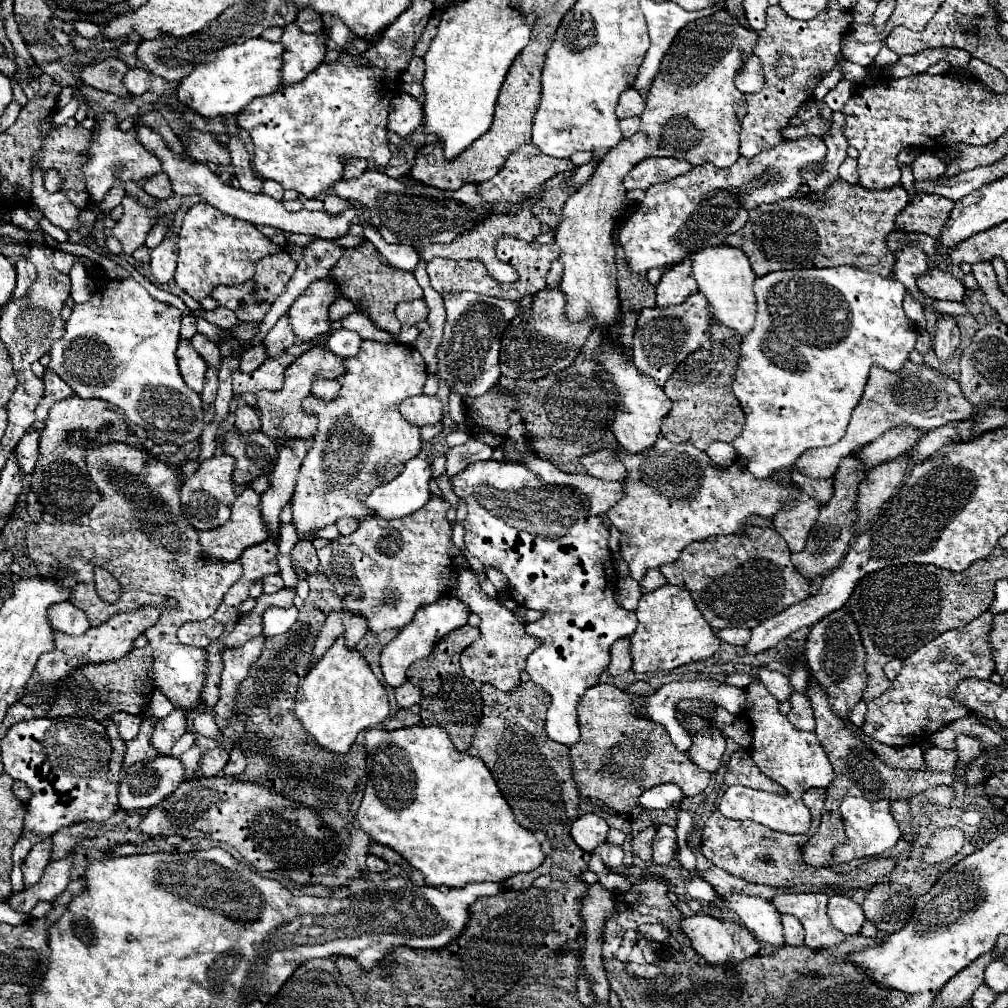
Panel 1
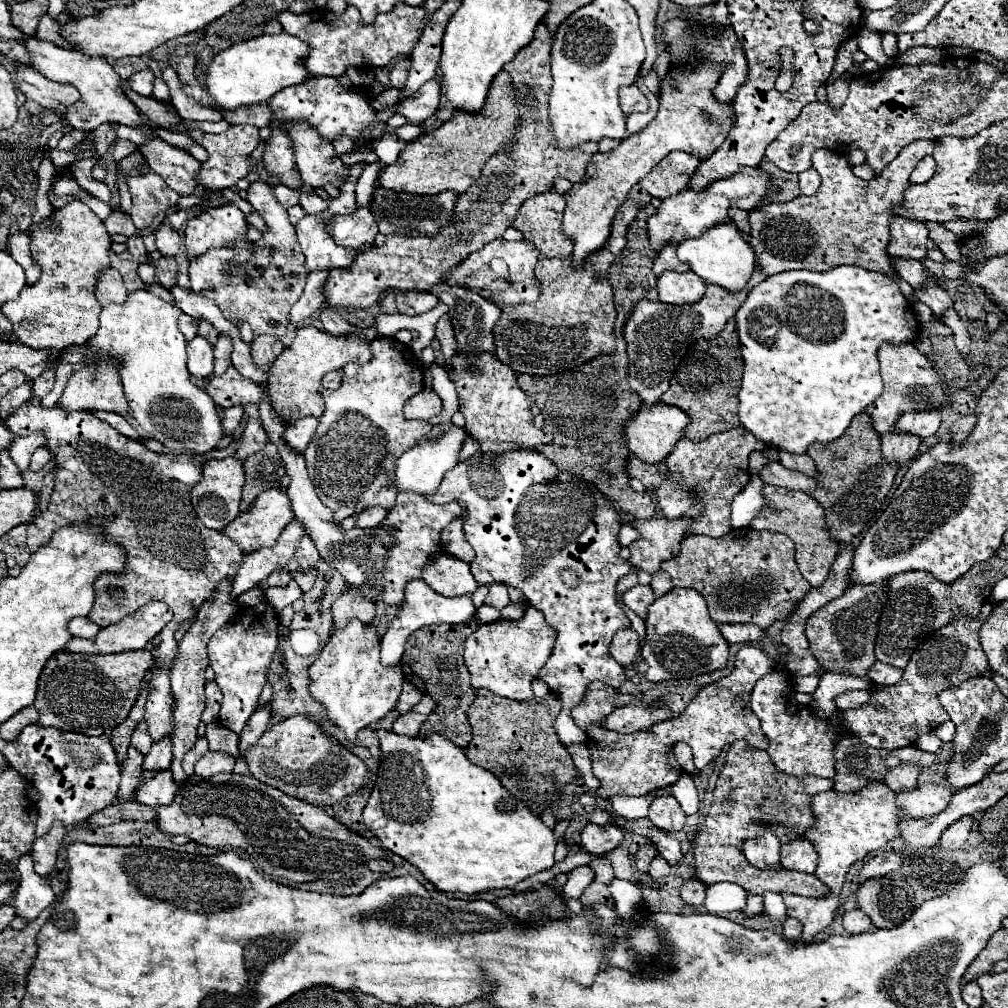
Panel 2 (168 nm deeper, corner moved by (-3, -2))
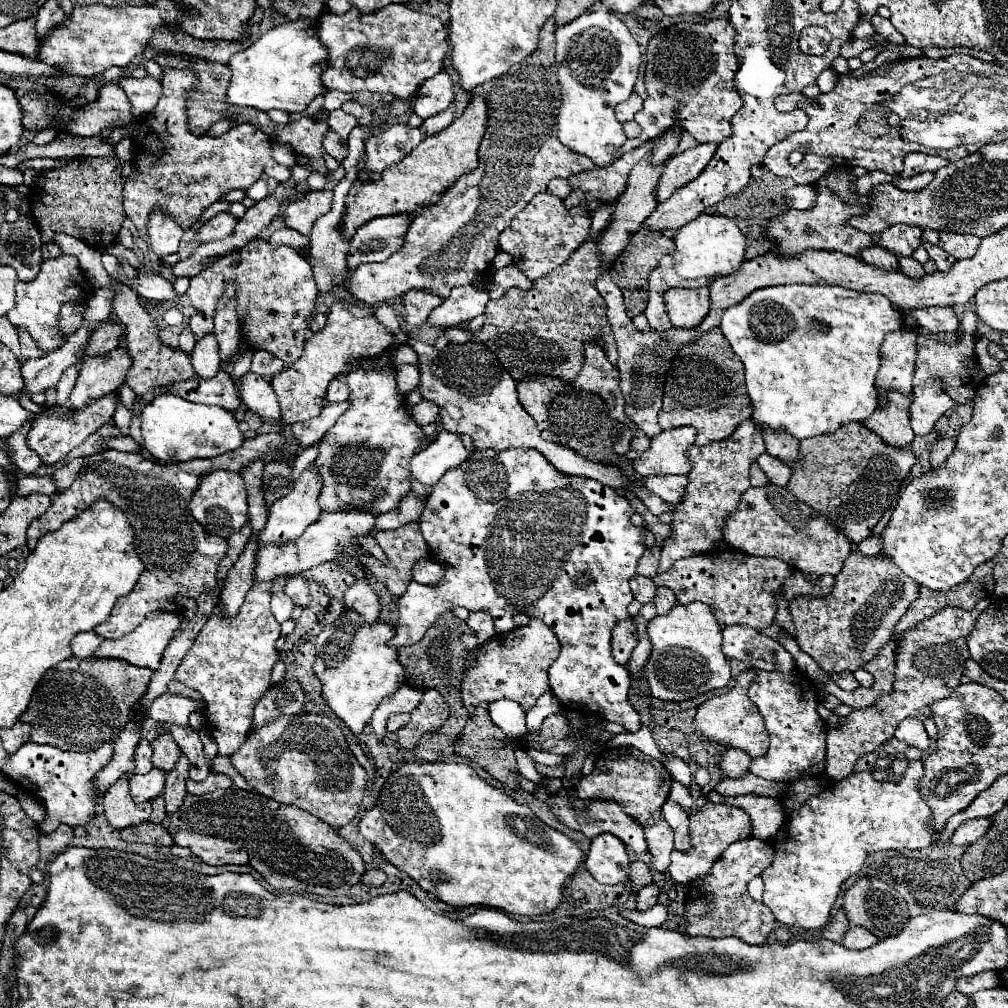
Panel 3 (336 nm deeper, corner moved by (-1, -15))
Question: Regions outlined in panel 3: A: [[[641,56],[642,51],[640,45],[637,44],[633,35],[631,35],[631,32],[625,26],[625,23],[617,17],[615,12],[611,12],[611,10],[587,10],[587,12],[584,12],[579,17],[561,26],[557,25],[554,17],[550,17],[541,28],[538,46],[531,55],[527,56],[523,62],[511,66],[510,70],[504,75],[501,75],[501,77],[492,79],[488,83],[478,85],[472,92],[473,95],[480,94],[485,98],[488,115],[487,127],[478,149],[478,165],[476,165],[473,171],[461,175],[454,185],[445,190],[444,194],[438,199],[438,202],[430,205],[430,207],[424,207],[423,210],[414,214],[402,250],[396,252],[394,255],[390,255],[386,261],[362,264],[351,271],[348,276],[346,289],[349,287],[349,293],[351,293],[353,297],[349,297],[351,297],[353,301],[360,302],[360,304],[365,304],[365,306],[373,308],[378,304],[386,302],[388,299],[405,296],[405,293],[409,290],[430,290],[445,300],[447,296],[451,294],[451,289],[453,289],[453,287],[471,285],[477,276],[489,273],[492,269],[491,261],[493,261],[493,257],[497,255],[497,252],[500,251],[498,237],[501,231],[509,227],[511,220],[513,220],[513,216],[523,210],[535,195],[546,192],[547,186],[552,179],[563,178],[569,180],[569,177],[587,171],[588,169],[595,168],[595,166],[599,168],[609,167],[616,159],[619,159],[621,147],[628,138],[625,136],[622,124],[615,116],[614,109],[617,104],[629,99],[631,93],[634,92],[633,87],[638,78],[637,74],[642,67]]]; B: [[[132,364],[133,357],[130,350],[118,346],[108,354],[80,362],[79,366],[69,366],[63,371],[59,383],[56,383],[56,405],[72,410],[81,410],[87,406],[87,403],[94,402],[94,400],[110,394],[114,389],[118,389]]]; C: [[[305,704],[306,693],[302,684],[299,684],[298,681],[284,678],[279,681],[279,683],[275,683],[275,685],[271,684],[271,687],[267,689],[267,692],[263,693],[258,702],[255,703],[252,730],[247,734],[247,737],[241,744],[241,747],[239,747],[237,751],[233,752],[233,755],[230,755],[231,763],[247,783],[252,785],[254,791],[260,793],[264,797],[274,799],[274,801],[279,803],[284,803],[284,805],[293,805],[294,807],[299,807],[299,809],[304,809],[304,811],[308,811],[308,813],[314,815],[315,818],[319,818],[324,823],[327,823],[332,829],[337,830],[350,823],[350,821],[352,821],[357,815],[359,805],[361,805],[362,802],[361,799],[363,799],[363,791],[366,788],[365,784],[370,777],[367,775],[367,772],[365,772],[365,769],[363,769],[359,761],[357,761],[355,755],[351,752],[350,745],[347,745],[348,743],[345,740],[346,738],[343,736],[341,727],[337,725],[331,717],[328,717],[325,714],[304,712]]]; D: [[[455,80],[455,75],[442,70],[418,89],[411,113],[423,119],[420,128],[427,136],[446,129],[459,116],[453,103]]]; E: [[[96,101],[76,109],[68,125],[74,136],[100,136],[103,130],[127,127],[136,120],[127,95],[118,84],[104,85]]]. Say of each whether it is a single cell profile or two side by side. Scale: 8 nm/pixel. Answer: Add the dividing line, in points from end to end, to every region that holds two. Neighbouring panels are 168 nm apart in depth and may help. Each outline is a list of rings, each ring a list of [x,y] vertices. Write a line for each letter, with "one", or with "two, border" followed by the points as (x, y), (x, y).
A: two, border (557, 25), (554, 61), (561, 100), (556, 117), (557, 137), (595, 165)
B: two, border (79, 366), (76, 379), (68, 396), (70, 407)
C: two, border (303, 712), (287, 715), (280, 714), (271, 718), (265, 724), (252, 729)
D: two, border (452, 102), (436, 115), (423, 120)
E: one

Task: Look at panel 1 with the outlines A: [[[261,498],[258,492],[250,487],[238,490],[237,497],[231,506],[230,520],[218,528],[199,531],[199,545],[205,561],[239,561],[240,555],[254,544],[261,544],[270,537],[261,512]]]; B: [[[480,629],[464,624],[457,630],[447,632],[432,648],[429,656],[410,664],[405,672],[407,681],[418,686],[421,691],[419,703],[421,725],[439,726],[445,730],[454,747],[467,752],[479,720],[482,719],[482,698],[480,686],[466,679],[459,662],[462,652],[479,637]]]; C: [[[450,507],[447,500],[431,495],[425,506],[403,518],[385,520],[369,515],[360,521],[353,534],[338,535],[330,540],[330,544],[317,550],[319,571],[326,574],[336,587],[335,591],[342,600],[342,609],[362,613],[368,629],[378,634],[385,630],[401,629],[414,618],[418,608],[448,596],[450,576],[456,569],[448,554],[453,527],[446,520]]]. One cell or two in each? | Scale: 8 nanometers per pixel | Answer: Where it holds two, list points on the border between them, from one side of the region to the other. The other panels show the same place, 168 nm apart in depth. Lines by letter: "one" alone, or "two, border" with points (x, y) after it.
A: one
B: one
C: one

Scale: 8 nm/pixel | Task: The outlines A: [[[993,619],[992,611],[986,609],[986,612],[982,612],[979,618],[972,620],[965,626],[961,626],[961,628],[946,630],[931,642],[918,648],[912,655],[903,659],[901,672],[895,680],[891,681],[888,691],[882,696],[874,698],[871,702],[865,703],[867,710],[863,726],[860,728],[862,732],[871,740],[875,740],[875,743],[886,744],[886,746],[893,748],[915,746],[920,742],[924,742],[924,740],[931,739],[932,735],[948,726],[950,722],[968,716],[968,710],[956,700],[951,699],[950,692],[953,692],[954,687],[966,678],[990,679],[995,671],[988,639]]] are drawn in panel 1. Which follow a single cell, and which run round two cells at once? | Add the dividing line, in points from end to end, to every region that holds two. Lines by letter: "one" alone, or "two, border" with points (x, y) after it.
A: one

